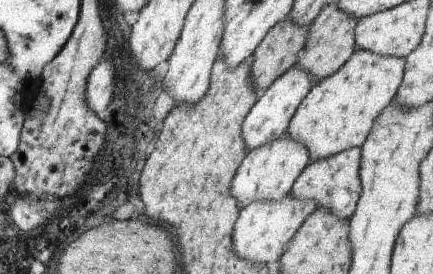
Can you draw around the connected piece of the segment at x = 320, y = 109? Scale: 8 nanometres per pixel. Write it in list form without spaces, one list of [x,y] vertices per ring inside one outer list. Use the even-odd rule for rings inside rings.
[[[358,48],[339,72],[316,83],[291,119],[288,134],[311,150],[311,158],[323,160],[344,150],[362,147],[370,137],[375,120],[397,96],[406,59],[403,56],[381,56]]]

